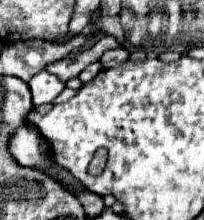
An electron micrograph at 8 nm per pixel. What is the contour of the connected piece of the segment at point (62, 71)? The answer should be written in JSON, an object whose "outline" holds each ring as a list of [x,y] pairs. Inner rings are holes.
{"outline":[[[103,35],[93,47],[89,47],[89,49],[85,49],[85,51],[81,51],[81,53],[77,51],[77,53],[73,53],[71,57],[53,61],[53,63],[49,63],[49,65],[45,67],[45,71],[57,75],[57,77],[63,79],[63,81],[69,81],[71,77],[77,77],[87,65],[99,61],[99,57],[101,57],[105,51],[117,49],[117,47],[119,47],[119,41],[117,41],[115,37]]]}

